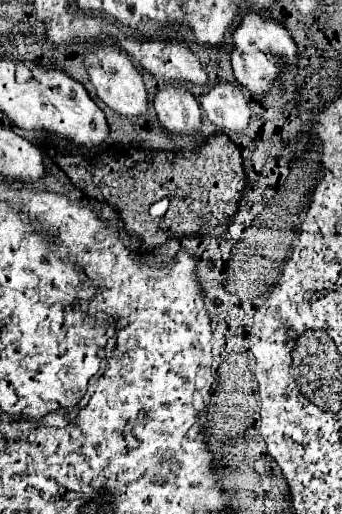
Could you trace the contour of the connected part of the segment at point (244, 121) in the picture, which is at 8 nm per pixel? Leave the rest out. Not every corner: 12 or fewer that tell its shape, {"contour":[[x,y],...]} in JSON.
{"contour":[[220,81],[198,101],[218,131],[246,133],[240,87]]}

